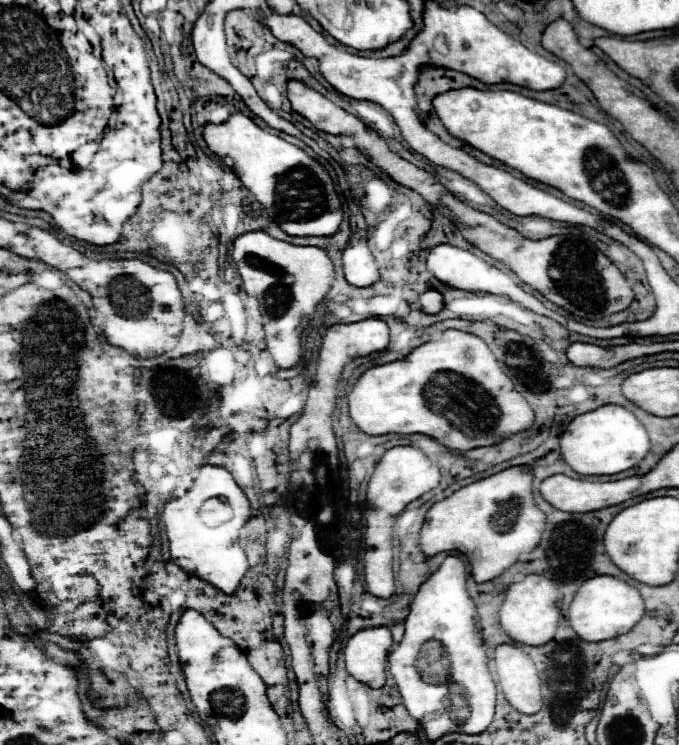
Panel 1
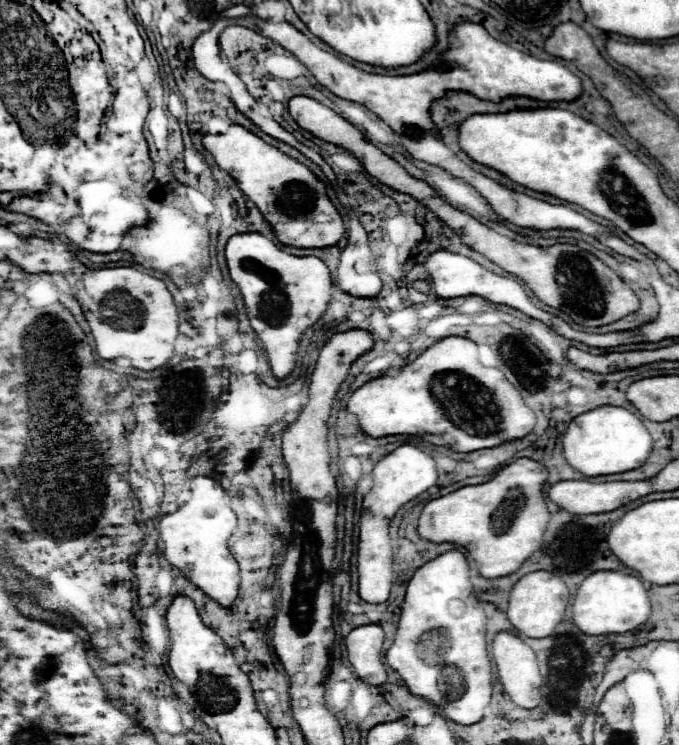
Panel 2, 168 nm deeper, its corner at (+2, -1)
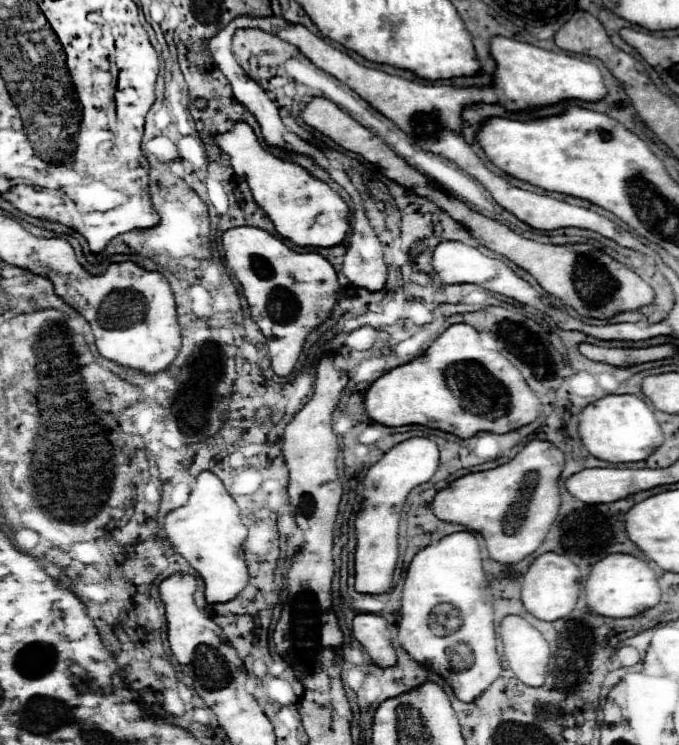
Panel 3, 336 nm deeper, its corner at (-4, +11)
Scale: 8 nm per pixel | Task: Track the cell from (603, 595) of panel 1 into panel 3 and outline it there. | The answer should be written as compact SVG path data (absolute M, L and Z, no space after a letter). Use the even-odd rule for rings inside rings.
M608 554L600 562L596 562L586 580L584 594L586 594L588 606L594 612L610 618L638 616L660 602L660 586L654 570L646 560L630 554Z

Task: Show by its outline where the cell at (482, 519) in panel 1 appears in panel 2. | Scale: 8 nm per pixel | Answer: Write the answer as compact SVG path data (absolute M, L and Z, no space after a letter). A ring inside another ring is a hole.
M518 458L510 466L504 466L492 480L478 486L464 486L456 492L430 500L418 520L418 534L428 542L450 542L462 546L478 566L482 578L498 578L516 572L524 560L530 558L534 550L542 544L542 534L550 520L550 512L546 508L546 500L542 496L542 486L548 472L542 464L530 458Z

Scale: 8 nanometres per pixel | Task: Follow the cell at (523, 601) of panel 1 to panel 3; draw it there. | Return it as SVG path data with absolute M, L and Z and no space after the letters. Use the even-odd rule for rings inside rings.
M546 552L542 556L538 556L528 572L524 574L524 582L522 582L522 602L526 606L526 610L530 614L534 614L540 620L558 620L568 616L578 600L580 594L580 570L576 564L572 564L572 560L568 560L562 554L556 552Z

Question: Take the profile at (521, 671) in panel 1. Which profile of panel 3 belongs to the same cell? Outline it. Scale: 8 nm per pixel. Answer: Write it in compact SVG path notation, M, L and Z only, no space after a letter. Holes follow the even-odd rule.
M506 616L500 624L500 640L516 678L528 686L542 686L550 660L544 636L522 616Z

